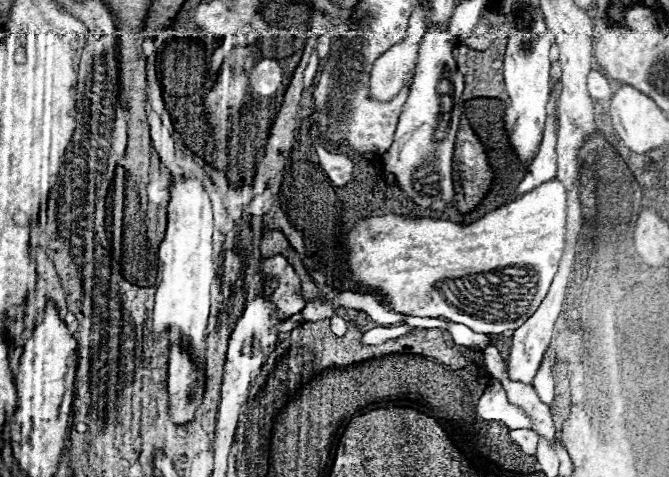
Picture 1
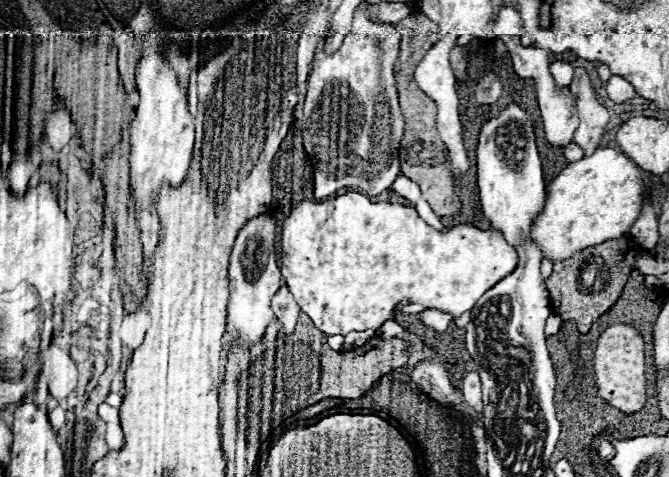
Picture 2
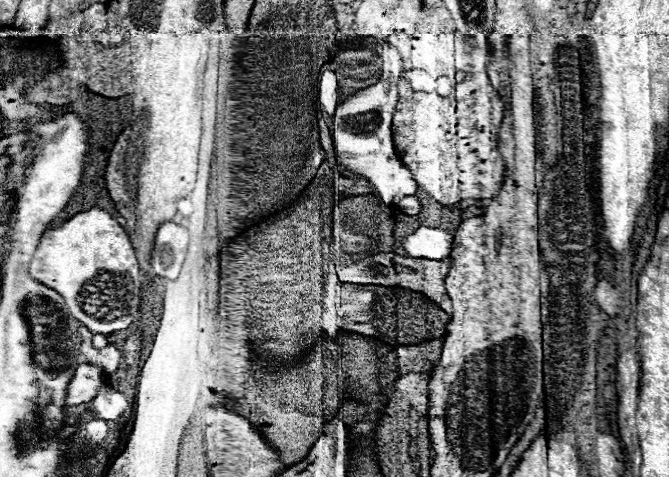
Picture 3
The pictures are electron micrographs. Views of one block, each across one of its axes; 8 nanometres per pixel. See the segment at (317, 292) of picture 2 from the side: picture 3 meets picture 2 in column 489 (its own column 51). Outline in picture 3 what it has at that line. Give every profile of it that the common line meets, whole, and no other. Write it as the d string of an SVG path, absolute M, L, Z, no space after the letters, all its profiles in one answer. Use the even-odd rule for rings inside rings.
M100 208L80 212L60 228L46 230L28 272L36 282L56 290L70 314L92 334L108 336L116 330L126 330L138 312L142 282L136 252L126 230Z

